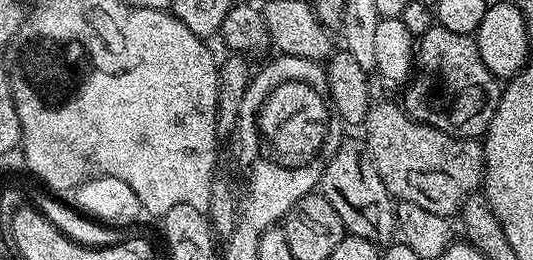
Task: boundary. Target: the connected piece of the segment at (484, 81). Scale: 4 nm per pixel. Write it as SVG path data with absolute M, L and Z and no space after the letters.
M434 24L416 42L415 72L404 86L403 108L416 121L450 133L452 137L477 139L489 130L502 88L502 82L487 71L472 36L455 35L455 31Z

